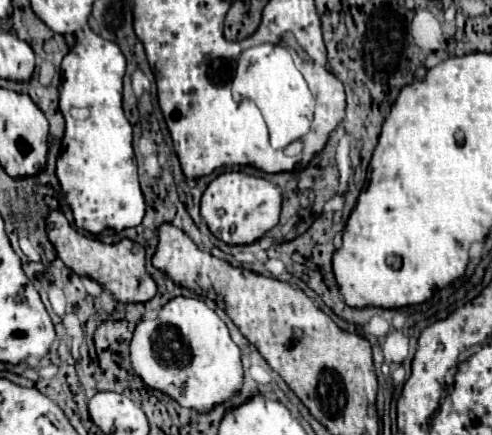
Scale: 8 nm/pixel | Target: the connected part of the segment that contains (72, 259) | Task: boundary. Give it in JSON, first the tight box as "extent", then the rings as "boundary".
{"extent":[46,211,156,303],"boundary":[[[60,211],[50,213],[50,217],[46,219],[46,229],[64,265],[70,267],[78,277],[90,277],[96,283],[104,285],[104,289],[108,289],[120,303],[142,303],[150,301],[156,295],[156,283],[146,271],[146,251],[140,243],[122,239],[120,243],[104,245],[102,241],[84,237],[82,233],[72,229],[68,219]]]}

